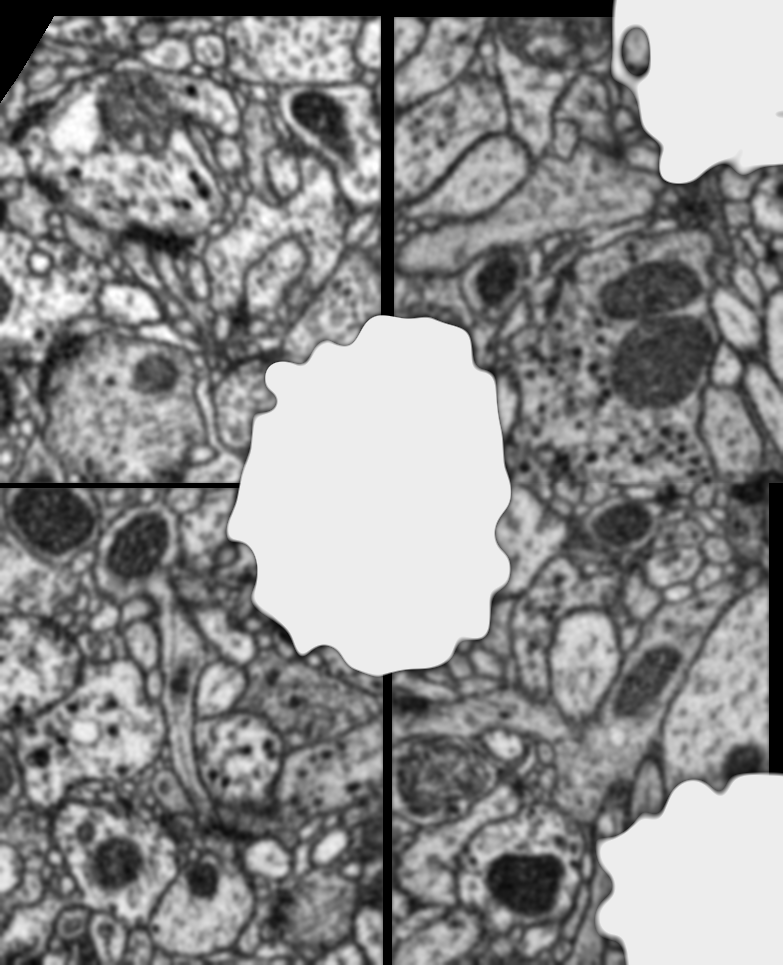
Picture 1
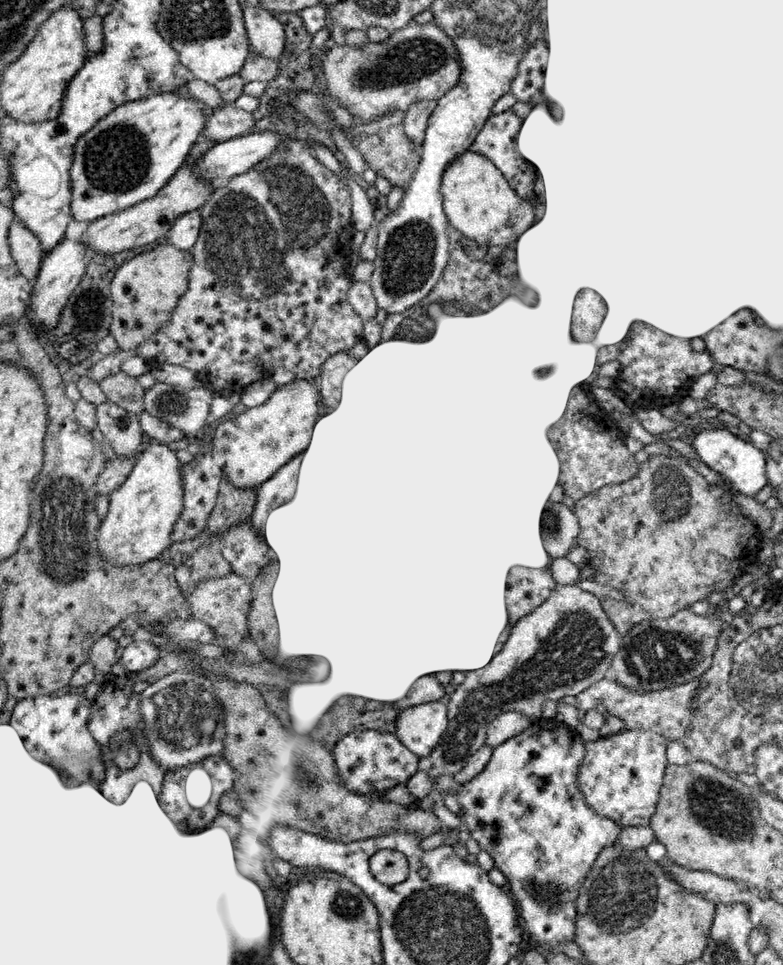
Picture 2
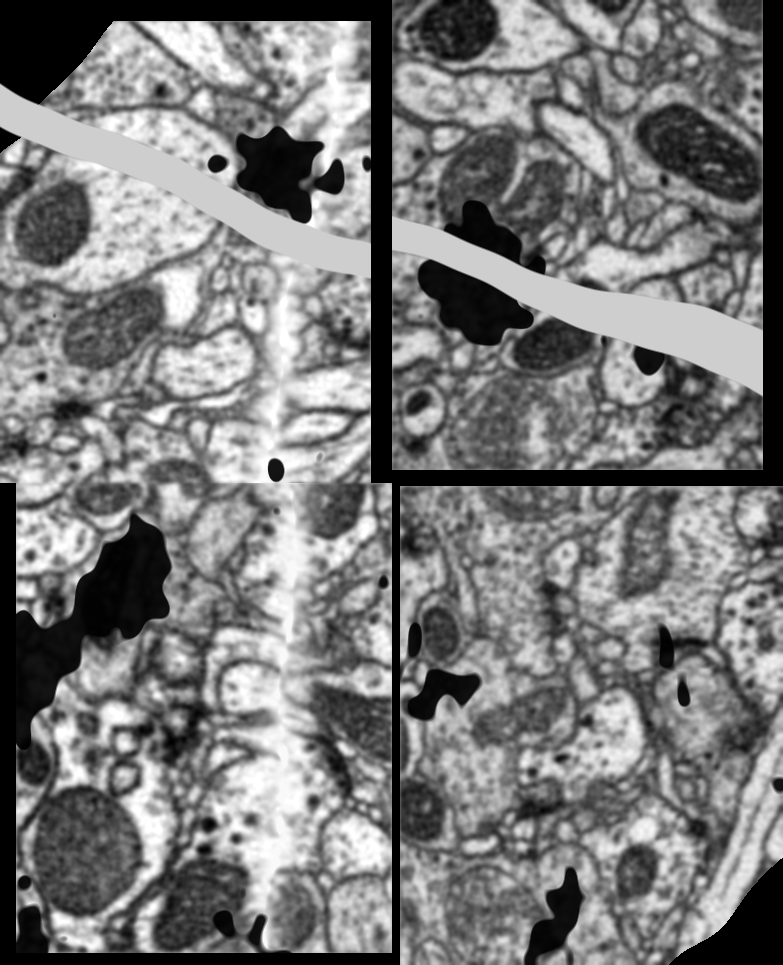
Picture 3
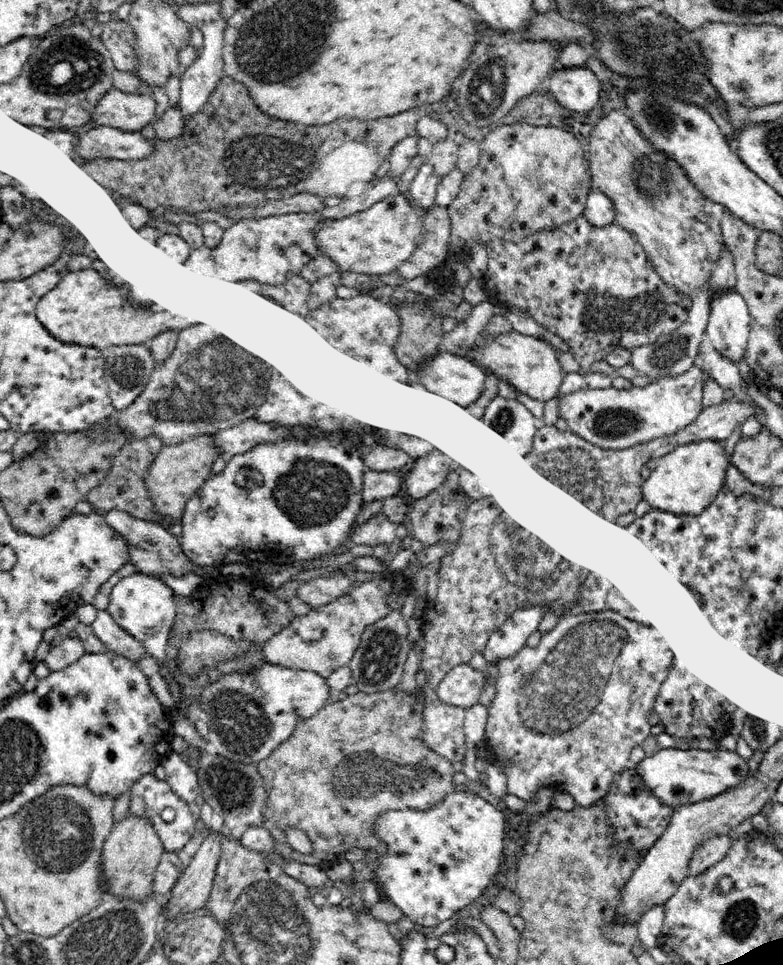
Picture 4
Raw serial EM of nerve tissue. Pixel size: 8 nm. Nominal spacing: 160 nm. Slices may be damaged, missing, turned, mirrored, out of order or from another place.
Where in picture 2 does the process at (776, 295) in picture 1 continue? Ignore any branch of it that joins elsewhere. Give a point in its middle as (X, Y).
(128, 157)

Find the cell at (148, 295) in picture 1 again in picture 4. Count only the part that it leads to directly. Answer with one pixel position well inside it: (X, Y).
(442, 857)

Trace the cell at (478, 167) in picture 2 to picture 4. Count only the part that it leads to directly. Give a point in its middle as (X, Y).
(686, 483)

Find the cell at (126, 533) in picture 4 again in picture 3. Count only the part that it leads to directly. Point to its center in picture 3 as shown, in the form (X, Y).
(231, 643)

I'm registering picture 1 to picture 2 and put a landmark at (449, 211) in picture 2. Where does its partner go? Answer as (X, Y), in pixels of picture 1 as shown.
(490, 213)

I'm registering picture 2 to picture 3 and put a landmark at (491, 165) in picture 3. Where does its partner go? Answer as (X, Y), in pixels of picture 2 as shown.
(241, 227)

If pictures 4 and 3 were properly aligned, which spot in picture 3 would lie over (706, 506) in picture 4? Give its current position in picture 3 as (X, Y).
(653, 385)

